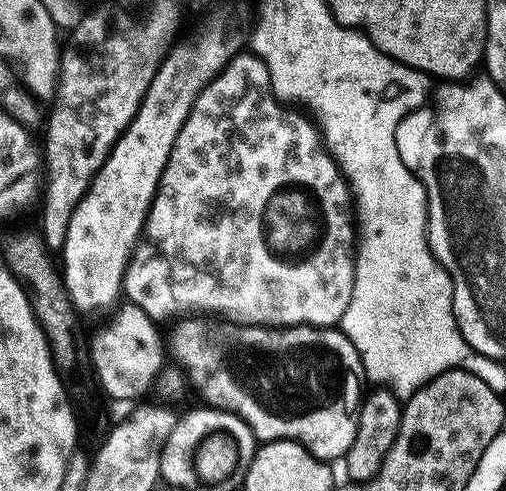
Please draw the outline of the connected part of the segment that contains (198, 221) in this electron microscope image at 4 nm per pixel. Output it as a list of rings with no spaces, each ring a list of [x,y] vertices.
[[[252,51],[238,52],[237,57],[229,61],[228,66],[202,90],[199,98],[195,98],[191,114],[187,114],[183,130],[179,130],[179,138],[175,138],[175,146],[171,146],[167,166],[163,166],[163,174],[157,183],[157,193],[153,195],[149,212],[145,215],[143,235],[125,268],[123,292],[128,303],[139,306],[157,322],[161,322],[164,316],[175,318],[180,314],[224,314],[251,324],[333,326],[340,322],[351,302],[354,259],[355,205],[351,189],[325,148],[318,125],[308,115],[286,106],[273,95],[263,61]]]

